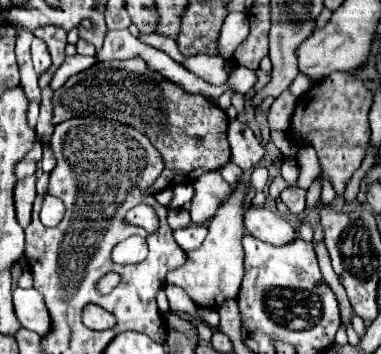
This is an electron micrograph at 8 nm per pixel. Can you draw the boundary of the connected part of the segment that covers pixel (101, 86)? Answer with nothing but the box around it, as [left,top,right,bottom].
[53,59,231,187]

